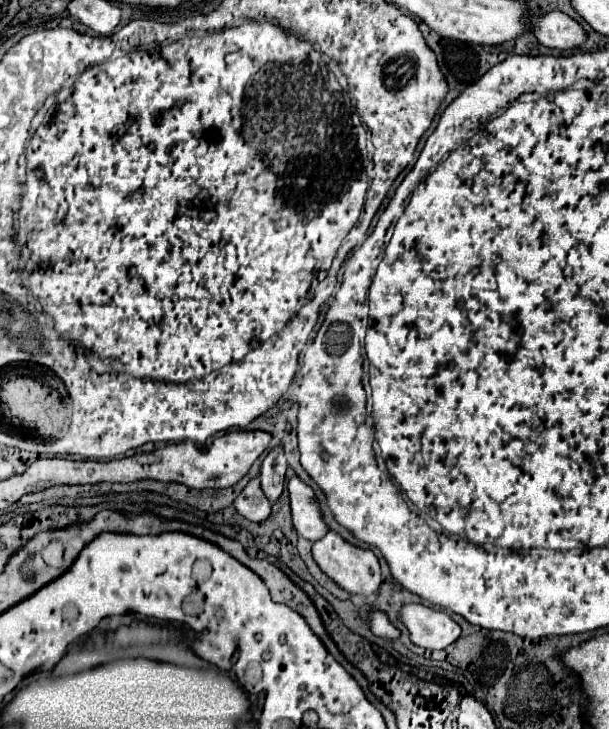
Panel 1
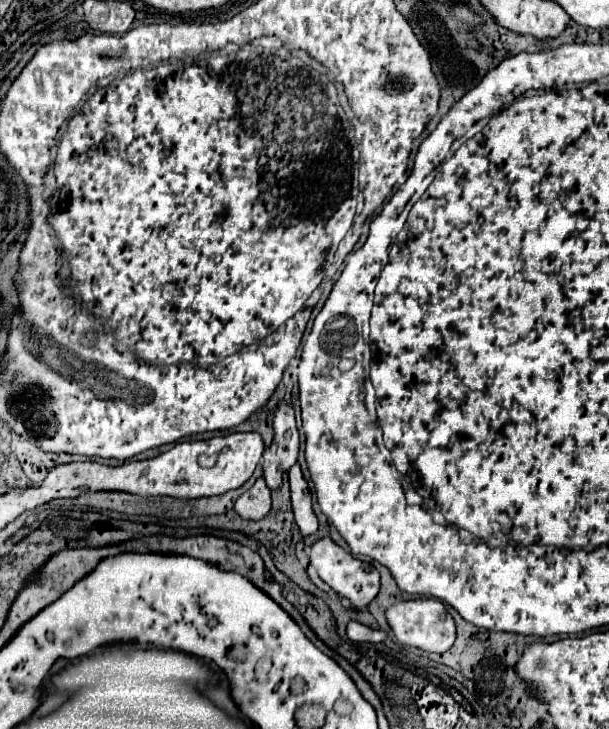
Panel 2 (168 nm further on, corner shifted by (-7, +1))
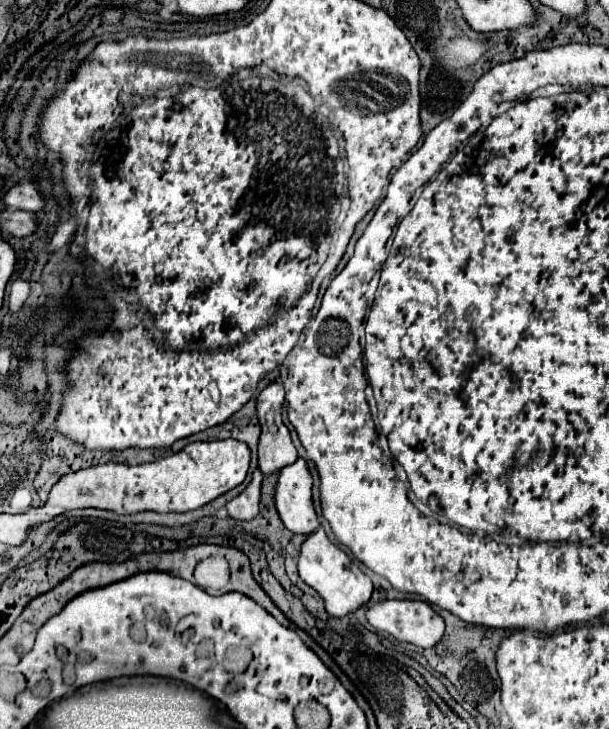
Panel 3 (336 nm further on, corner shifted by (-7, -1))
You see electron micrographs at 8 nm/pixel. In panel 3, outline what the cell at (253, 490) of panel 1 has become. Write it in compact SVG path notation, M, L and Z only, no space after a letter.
M254 470L250 484L234 498L226 504L228 514L234 520L252 520L258 514L258 504L260 504L260 482L262 482L262 474L260 470Z

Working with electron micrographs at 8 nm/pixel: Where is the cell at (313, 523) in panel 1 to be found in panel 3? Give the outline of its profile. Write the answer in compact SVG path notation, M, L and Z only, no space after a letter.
M304 458L288 464L280 470L274 504L282 524L294 534L310 534L320 526L316 510L312 506L312 476Z

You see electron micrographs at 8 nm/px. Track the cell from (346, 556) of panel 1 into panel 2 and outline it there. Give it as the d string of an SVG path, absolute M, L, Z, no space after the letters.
M330 536L320 538L318 542L312 544L310 564L316 568L318 576L330 588L334 588L340 596L344 596L344 598L350 600L352 608L368 606L376 598L376 594L378 594L378 588L380 588L380 574L378 574L378 570L370 562L364 562L364 560L352 556L350 552L346 552L344 548L340 548Z

